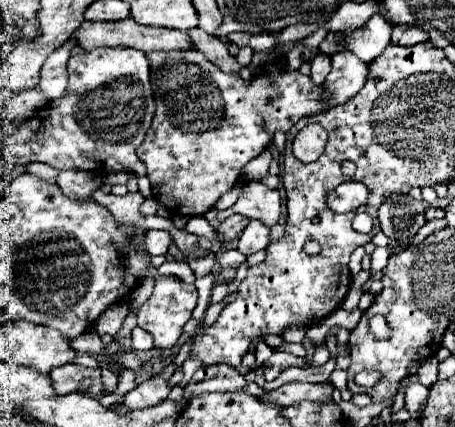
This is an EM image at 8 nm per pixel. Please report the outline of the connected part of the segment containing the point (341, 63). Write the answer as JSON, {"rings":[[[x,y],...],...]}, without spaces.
{"rings":[[[350,50],[332,54],[332,72],[328,74],[324,86],[324,100],[328,106],[338,106],[348,102],[360,92],[368,76],[368,64],[360,62]]]}

